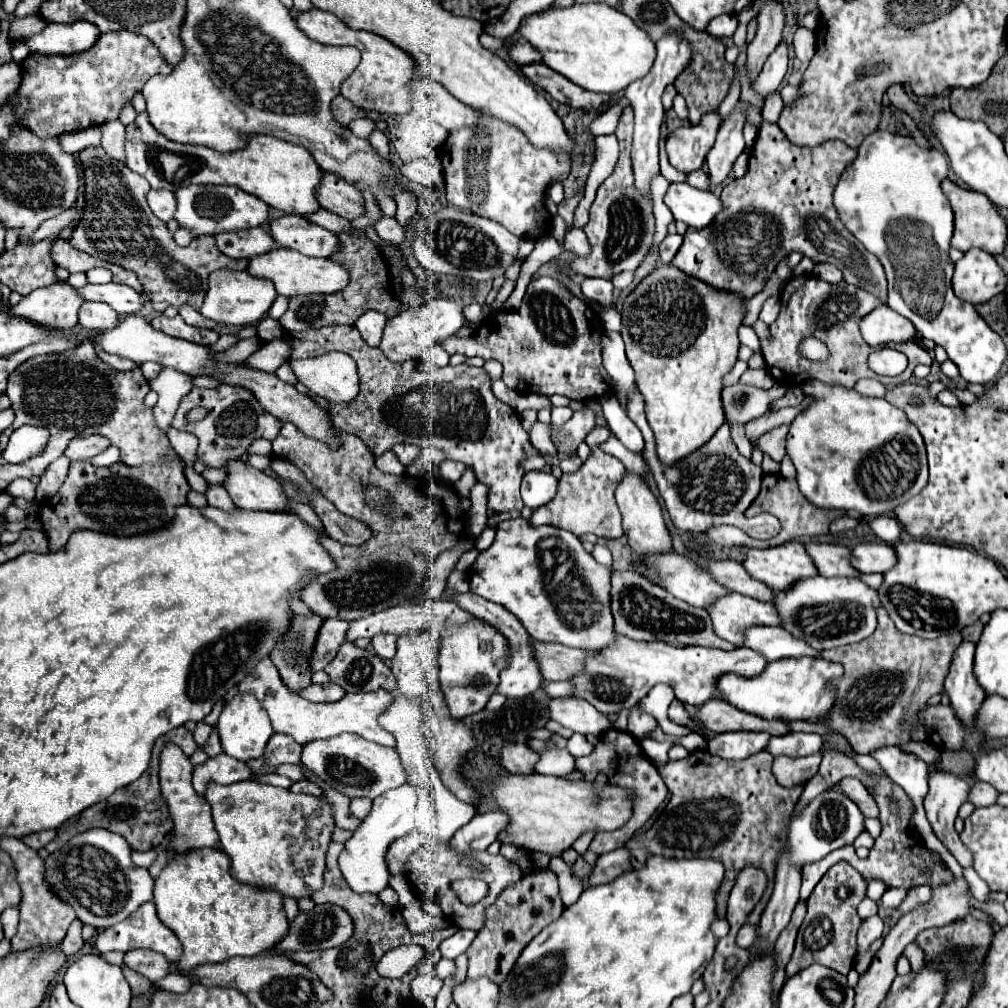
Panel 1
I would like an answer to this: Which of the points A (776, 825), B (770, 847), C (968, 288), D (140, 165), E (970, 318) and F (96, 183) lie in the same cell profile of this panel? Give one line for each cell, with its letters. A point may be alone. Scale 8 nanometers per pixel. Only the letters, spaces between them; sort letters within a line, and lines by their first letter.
A B
C
D
E
F

